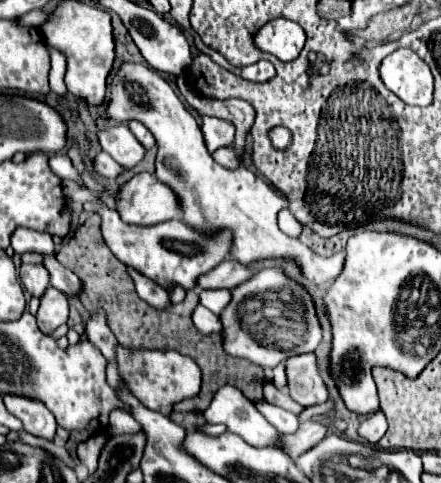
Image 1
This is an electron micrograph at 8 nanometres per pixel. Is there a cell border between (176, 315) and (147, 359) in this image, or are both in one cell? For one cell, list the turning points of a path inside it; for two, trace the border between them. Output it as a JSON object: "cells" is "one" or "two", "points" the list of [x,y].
{"cells":"two","points":[[117,343],[135,349],[178,351],[180,354],[189,356],[196,362],[197,367],[200,367],[201,370],[201,378]]}

